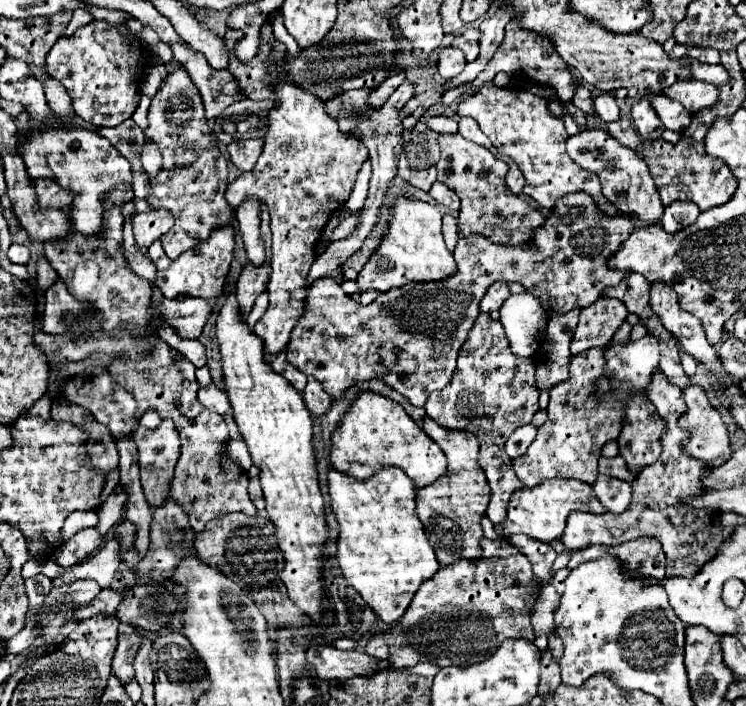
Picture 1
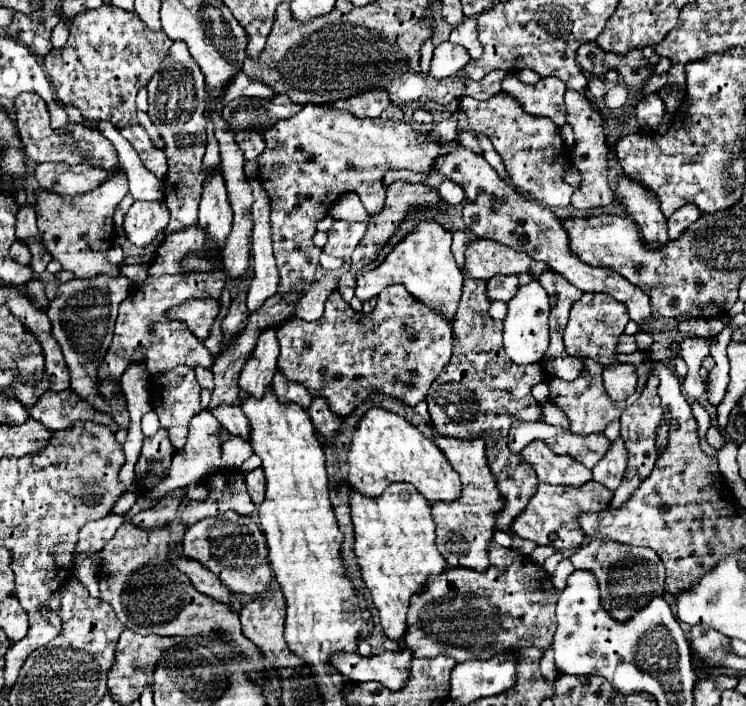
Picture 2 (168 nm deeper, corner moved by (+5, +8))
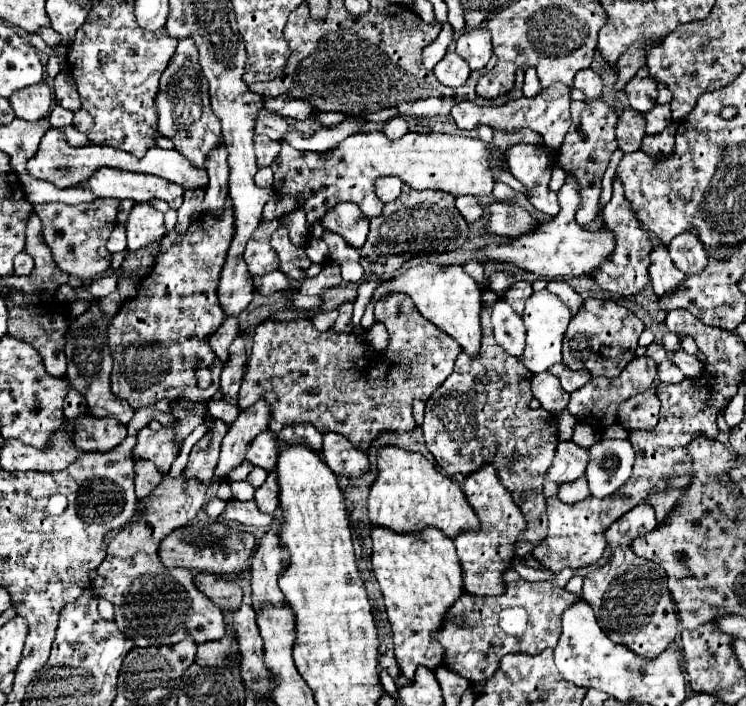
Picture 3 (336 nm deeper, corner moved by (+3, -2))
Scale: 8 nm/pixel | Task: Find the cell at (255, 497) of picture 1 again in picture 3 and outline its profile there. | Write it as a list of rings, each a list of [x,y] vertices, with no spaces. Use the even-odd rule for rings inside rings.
[[[270,471],[264,485],[256,489],[254,501],[258,503],[258,509],[262,513],[274,513],[276,511],[276,507],[278,507],[278,483],[276,483],[274,471]]]

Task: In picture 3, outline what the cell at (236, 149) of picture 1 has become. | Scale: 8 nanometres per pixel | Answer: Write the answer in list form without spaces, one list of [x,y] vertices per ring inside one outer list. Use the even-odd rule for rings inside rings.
[[[254,135],[254,149],[256,149],[258,167],[268,167],[280,151],[280,143],[262,135]]]

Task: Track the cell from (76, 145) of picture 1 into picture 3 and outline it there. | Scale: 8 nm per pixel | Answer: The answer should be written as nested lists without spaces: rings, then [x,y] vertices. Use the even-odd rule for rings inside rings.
[[[46,81],[26,87],[22,91],[16,91],[10,97],[10,105],[16,113],[16,117],[24,121],[38,121],[50,113],[52,105],[52,91],[46,85]]]

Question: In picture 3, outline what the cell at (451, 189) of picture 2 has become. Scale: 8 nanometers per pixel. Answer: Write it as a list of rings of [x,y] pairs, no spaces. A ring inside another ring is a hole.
[[[462,195],[462,197],[456,197],[456,209],[460,211],[460,215],[468,221],[468,223],[472,223],[472,221],[476,221],[476,219],[480,219],[482,217],[482,205],[478,203],[478,199],[476,197],[472,197],[472,195]]]

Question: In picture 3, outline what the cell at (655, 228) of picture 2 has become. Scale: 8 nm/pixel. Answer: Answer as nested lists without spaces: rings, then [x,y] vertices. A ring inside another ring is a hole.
[[[662,243],[654,245],[650,251],[650,279],[652,279],[654,293],[658,297],[672,291],[686,279],[686,275],[674,267],[668,249],[662,247]]]

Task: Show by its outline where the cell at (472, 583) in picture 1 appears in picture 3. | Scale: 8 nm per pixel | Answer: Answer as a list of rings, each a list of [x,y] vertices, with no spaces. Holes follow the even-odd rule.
[[[514,569],[506,571],[504,575],[504,593],[498,597],[476,597],[464,591],[464,595],[458,597],[458,601],[446,611],[446,621],[444,627],[434,635],[440,645],[444,647],[444,665],[466,677],[468,681],[482,681],[492,677],[496,671],[500,659],[506,653],[530,653],[538,655],[544,649],[554,649],[556,641],[560,637],[560,615],[562,611],[572,605],[578,597],[568,593],[566,589],[554,587],[550,581],[526,581],[522,579]]]

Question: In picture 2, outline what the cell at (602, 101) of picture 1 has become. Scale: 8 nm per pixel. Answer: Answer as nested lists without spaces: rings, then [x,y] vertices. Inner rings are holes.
[[[590,77],[588,79],[588,93],[594,99],[602,99],[606,95],[606,83],[600,77]]]

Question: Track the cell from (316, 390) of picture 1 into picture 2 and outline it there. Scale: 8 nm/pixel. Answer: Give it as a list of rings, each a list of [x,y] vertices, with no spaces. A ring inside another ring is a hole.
[[[322,397],[312,399],[312,405],[310,405],[310,409],[308,409],[308,415],[310,415],[310,419],[312,419],[316,431],[318,431],[322,437],[328,439],[328,437],[332,437],[332,435],[336,435],[336,433],[340,431],[342,419],[336,417],[336,415],[328,409],[328,405],[326,405],[326,401],[324,401]]]

